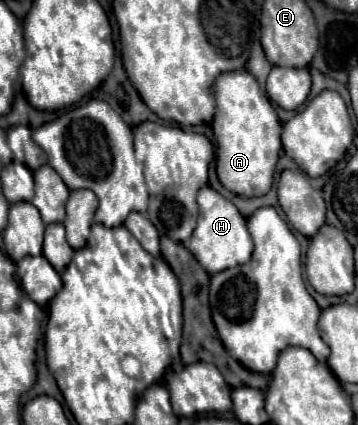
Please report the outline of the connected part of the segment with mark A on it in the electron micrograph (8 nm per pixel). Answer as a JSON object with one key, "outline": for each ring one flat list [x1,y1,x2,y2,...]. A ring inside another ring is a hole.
{"outline":[[248,71,222,73,214,81,216,115,212,129,216,135,216,167,220,183,242,197,266,195,272,187,274,167,282,149,280,131,282,123,270,103,260,91,258,81]]}

